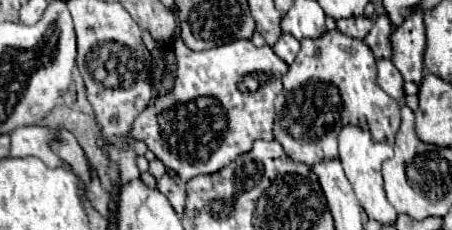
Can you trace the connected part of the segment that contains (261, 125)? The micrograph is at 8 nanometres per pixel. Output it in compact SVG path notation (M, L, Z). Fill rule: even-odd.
M174 39L173 49L174 53L176 53L176 59L178 59L176 85L174 85L172 93L158 97L158 99L154 101L152 107L146 107L146 109L134 119L134 123L132 123L132 131L130 131L130 137L132 137L132 139L142 139L142 141L146 141L148 149L150 149L150 151L152 151L152 153L154 153L154 155L156 155L156 157L158 157L168 169L176 171L184 183L190 181L190 179L196 177L196 175L206 175L206 173L216 173L216 171L220 171L220 169L226 167L230 161L234 161L238 155L248 153L248 151L252 149L252 143L254 143L256 139L264 139L264 141L274 139L274 137L272 137L274 99L276 99L276 95L282 91L282 77L286 75L288 65L286 65L286 63L284 63L284 61L272 51L272 47L268 47L268 45L264 45L264 47L256 47L250 39L236 39L236 41L232 41L232 43L226 43L226 45L220 45L220 47L214 47L214 49L208 49L208 51L200 51L200 53L196 53L196 51L188 49L188 47L184 45L182 39ZM180 109L186 109L186 111L188 111L188 119L184 119L184 121L178 121L178 119L176 119L176 115L178 115Z

